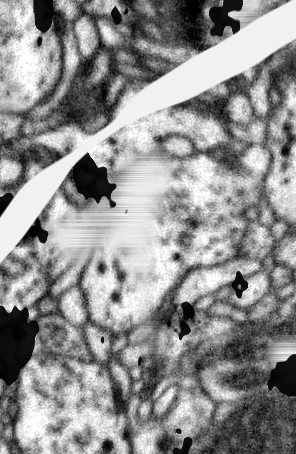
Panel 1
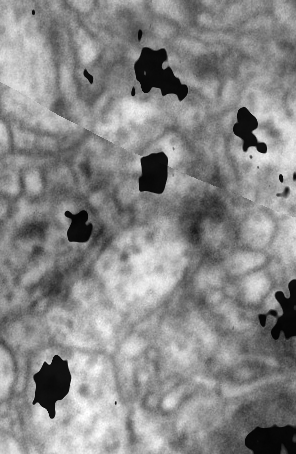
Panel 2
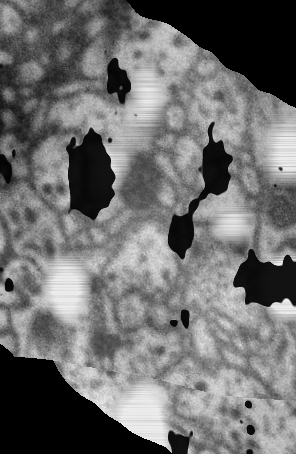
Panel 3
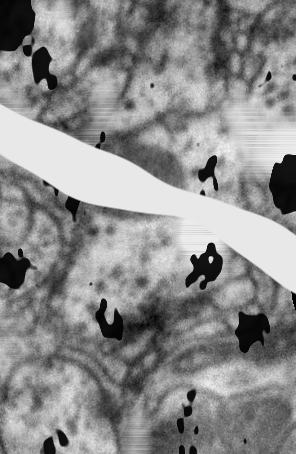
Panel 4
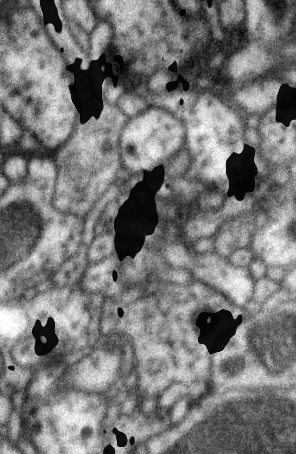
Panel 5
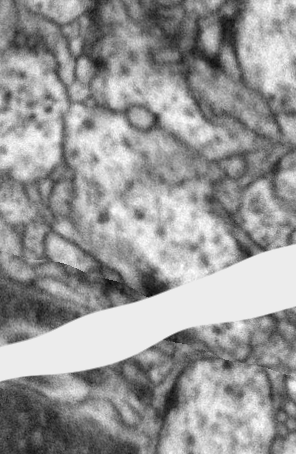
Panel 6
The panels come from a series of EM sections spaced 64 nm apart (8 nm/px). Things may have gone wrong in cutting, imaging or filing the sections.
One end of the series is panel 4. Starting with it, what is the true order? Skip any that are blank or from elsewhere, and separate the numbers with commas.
4, 6, 1, 2, 3, 5

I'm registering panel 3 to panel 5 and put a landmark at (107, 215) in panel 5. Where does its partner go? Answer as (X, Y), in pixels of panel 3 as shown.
(94, 250)

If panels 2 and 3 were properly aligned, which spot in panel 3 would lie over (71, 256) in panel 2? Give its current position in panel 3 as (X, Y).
(89, 313)

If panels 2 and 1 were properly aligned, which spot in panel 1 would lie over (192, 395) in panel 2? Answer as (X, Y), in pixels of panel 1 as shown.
(182, 397)

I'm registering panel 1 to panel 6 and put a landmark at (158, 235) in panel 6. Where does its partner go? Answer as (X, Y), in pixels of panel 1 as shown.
(158, 260)

